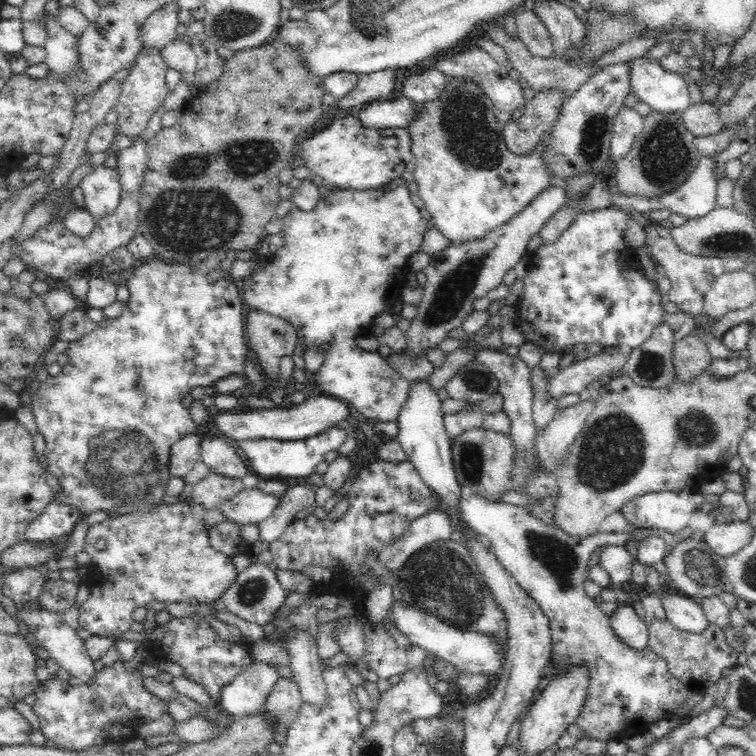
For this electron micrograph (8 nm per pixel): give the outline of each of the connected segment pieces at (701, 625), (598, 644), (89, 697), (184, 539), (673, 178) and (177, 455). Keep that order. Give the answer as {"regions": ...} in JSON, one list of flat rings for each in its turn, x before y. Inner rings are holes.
{"regions":[[[672,593,660,596,664,604,667,619,676,628,684,632,704,632,710,622,706,618,702,606,687,597,684,594,674,596]],[[480,495,460,497,457,511,472,530,489,538,501,567,548,617,552,631,552,656,547,670,550,679,582,661,590,669,586,704,574,725,578,736,622,739,630,733,645,730,656,720,678,716,690,696,699,691,682,684,667,669,665,660,650,648,636,651,618,640,610,616,584,592,584,582,590,579,588,562,594,548,598,544,624,545,630,530,620,534,599,530,596,534,578,538,546,523,522,506,488,500]],[[120,659,96,671,87,683,80,682,79,685,72,685,66,679,50,676,50,679,42,681,34,692,35,704,33,709,40,721,42,734,50,742,54,742,54,747,68,750,85,749,108,743,124,743,137,736,141,726,170,713,169,701,154,695,152,691,148,691,144,684,144,678,147,677,138,667,130,671,124,665,124,661]],[[183,500,89,526,83,544,90,558,89,573,82,584,89,588,90,596,79,607,79,626,91,635,122,636,131,630,132,613,152,602,204,605,221,598,236,578,232,557,212,547,208,527,194,516],[98,538,106,540,104,550,94,547]],[[652,112,643,118,642,134,634,140,630,152,616,162,615,189,622,196,662,198,662,193,674,192,682,186,697,167,702,154,695,147,694,136,684,129,679,114]],[[196,433,182,435,171,446,170,471,172,477,183,478,201,460,202,438]]]}

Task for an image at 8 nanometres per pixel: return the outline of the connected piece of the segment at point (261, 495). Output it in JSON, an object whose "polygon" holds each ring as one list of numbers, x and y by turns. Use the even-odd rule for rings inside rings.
{"polygon":[[258,487,240,490,230,500,220,504,227,520,243,524,258,524,280,508,282,495,264,492]]}

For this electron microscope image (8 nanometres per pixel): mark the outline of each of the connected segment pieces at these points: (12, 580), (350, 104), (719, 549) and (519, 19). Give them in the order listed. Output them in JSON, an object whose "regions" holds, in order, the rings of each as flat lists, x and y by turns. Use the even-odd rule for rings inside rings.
{"regions":[[[36,567,9,570,1,586,3,594,14,601,16,607,36,606,46,576]],[[385,68,376,72,361,73,354,90,337,101,343,111,350,112,362,108,371,101,387,100,396,96,396,69]],[[718,520,706,532,703,538,714,552,723,557,730,556,744,548,754,538,754,525,745,521]],[[532,7,522,8,514,16,517,36,524,43,528,52,534,57,552,60,555,54,552,39,546,25]]]}

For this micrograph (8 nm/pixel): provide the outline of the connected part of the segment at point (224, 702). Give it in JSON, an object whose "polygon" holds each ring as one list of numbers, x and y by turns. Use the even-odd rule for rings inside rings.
{"polygon":[[253,659,251,665,245,671,237,674,222,688,219,694,219,704,227,714,237,717,254,715,262,710,265,702,271,696,271,690,274,688,276,682,278,682,277,666]]}

